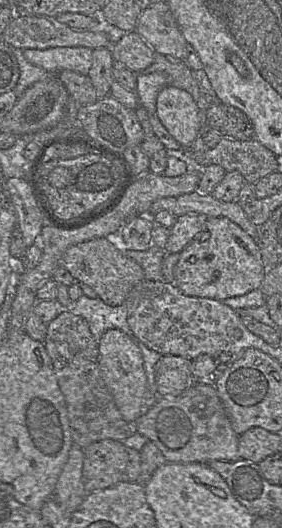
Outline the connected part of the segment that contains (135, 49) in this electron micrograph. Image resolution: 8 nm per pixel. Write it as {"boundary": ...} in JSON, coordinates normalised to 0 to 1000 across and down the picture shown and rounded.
{"boundary":[[[482,59],[447,61],[390,89],[404,116],[436,121],[475,138],[525,129],[546,116],[546,95]]]}

